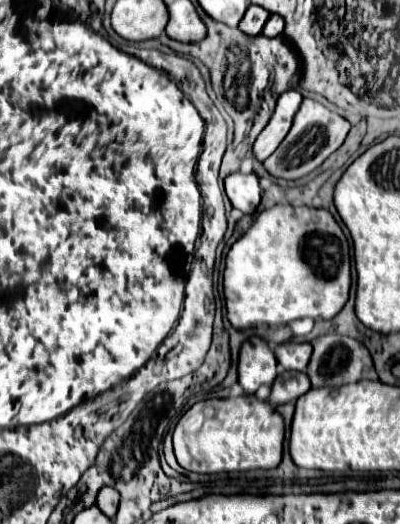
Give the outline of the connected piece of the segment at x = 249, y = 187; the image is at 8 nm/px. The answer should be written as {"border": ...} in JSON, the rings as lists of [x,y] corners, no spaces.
{"border":[[[236,171],[224,179],[224,185],[226,185],[226,195],[232,201],[232,207],[240,209],[242,213],[256,211],[262,197],[262,189],[260,189],[256,173]]]}

